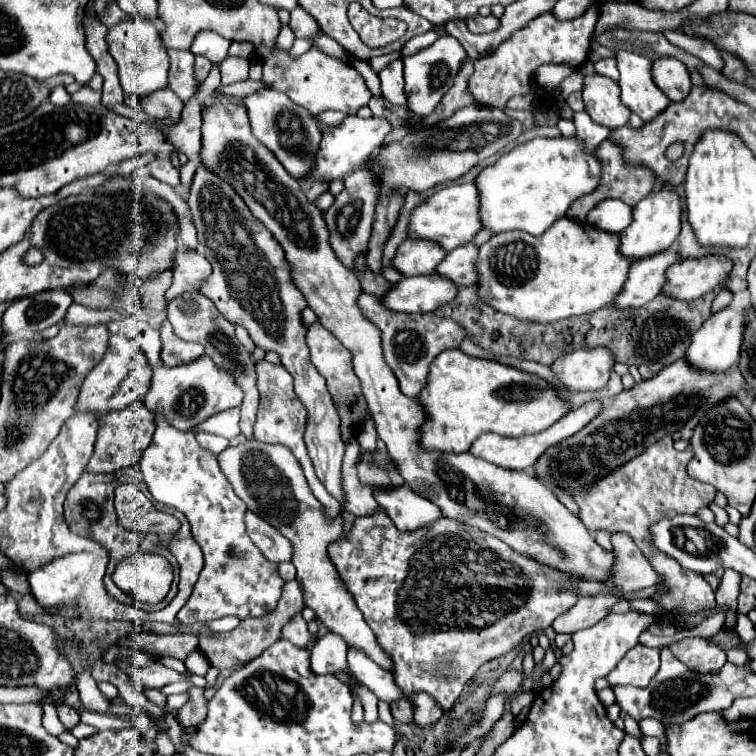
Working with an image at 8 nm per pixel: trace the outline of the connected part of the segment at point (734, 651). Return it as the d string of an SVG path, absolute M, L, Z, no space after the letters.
M733 645L731 649L727 649L727 661L735 665L743 665L743 661L747 661L747 653L743 651L741 645Z

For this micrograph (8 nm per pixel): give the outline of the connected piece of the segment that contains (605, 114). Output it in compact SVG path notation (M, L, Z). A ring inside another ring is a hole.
M603 75L583 77L583 101L589 117L609 129L627 125L631 111L619 99L619 85Z

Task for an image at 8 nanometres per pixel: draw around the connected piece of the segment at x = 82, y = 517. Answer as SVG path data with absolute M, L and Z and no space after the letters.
M83 473L83 475L79 477L79 481L77 481L77 483L69 489L69 493L67 493L67 499L65 499L65 521L67 521L69 527L71 527L73 531L77 531L79 535L91 537L91 539L95 539L95 541L103 541L103 547L109 551L109 559L111 559L111 563L109 563L109 567L107 567L107 575L105 575L105 587L107 587L107 591L109 591L117 601L121 601L121 603L125 603L125 605L137 607L139 603L137 603L131 595L127 595L125 591L121 591L121 589L113 583L113 579L111 579L111 575L113 575L115 567L119 565L119 561L123 561L125 557L131 556L135 552L138 542L138 534L123 529L123 527L119 525L119 521L117 521L117 515L115 515L113 491L115 491L117 481L113 481L113 479L117 479L117 477L123 477L123 475L117 475L117 473L111 473L111 475Z

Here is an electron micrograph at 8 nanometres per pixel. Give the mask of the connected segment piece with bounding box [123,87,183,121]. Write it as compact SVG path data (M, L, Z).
M167 87L167 89L159 89L155 93L149 95L141 95L141 97L125 97L125 105L135 107L135 99L139 101L139 107L151 115L153 119L163 119L163 117L173 117L173 121L177 121L181 117L181 109L183 109L183 101Z

